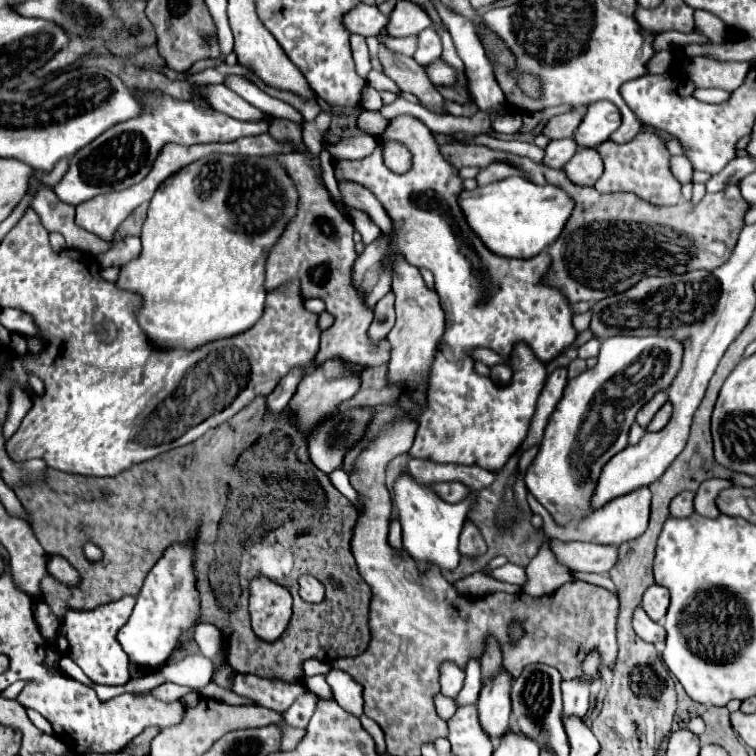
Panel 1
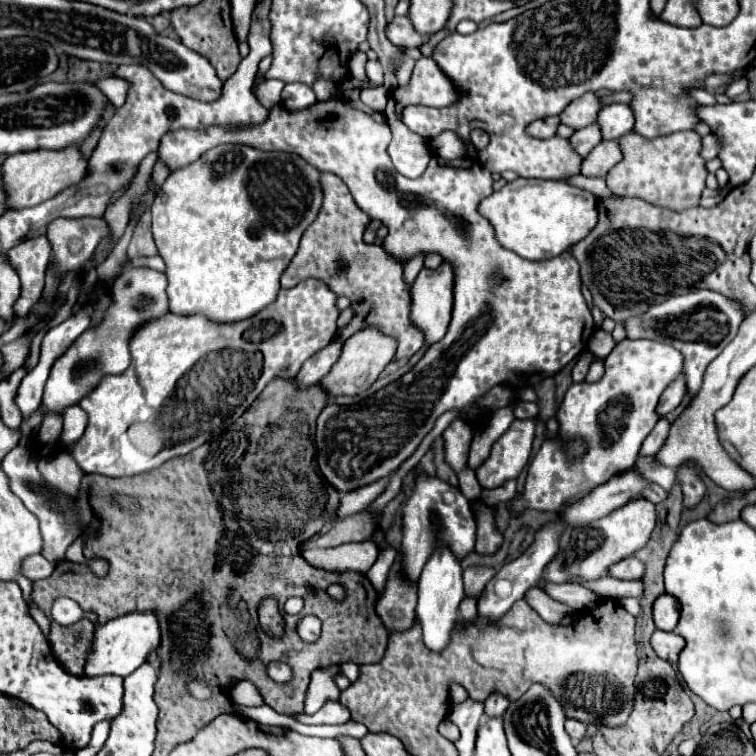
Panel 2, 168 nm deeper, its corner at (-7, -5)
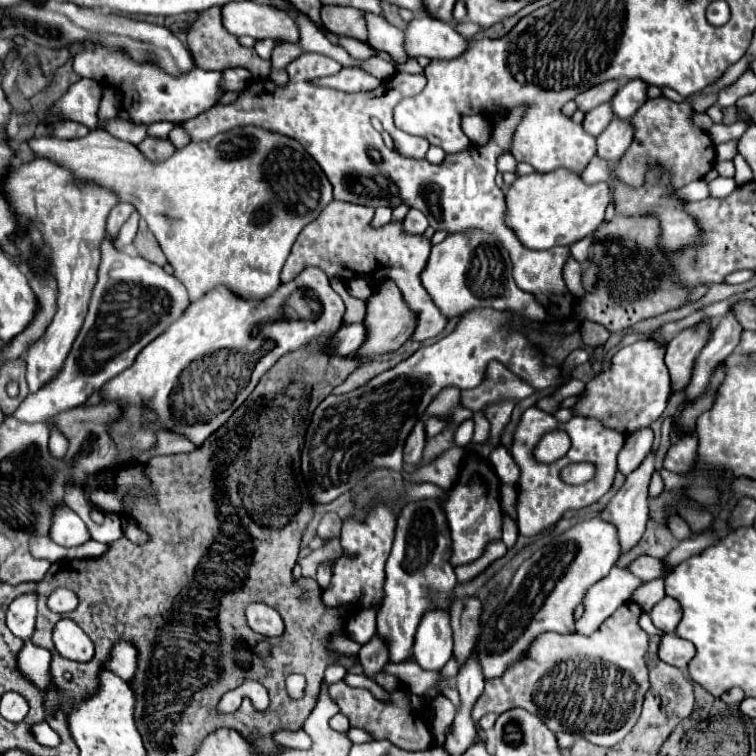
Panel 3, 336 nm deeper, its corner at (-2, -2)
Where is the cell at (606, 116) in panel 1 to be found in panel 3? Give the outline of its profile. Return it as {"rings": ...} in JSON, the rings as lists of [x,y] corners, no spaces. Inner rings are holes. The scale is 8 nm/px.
{"rings":[[[639,80],[627,82],[627,84],[613,96],[613,100],[611,100],[611,108],[613,108],[615,118],[631,120],[633,114],[635,114],[635,112],[643,106],[643,102],[647,100],[645,90],[647,90],[647,84],[645,84],[645,82],[639,82]]]}

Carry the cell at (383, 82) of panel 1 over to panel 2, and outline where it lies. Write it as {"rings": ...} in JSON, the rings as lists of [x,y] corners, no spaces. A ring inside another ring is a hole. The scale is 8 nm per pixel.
{"rings":[[[366,61],[366,77],[374,83],[382,83],[384,81],[384,69],[378,61]]]}

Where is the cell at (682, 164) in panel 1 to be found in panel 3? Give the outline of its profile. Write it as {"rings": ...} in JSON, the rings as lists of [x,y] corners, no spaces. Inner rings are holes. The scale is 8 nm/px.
{"rings":[[[725,142],[723,146],[717,146],[715,148],[715,156],[717,156],[717,160],[733,160],[735,158],[735,146],[737,146],[737,142]]]}

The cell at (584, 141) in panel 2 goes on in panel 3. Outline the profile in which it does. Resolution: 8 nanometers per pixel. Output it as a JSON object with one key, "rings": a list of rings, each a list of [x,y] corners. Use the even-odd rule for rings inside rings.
{"rings":[[[605,104],[605,106],[597,106],[595,110],[587,112],[585,114],[585,120],[583,120],[583,130],[591,136],[599,136],[611,122],[611,106]]]}

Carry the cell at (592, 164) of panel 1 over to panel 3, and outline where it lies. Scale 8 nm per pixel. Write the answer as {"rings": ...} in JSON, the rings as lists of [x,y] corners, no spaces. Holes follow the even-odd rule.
{"rings":[[[613,118],[611,124],[597,136],[597,156],[607,162],[617,162],[633,142],[633,130],[629,122]]]}

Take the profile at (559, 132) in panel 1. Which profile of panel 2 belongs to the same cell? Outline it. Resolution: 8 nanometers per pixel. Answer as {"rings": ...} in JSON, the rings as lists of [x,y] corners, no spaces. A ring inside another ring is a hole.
{"rings":[[[586,93],[568,105],[560,113],[560,119],[562,119],[562,123],[566,123],[574,129],[582,129],[596,121],[600,109],[602,109],[602,99],[596,93]]]}

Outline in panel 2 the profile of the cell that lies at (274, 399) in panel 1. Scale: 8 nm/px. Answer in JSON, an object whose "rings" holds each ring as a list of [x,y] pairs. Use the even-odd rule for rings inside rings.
{"rings":[[[336,339],[336,341],[332,341],[328,347],[320,349],[314,357],[310,357],[310,359],[302,365],[300,373],[296,375],[298,381],[300,381],[300,385],[302,385],[302,387],[304,387],[304,385],[308,387],[308,385],[312,385],[312,383],[318,383],[324,375],[328,375],[330,369],[332,369],[332,365],[338,361],[338,357],[340,357],[340,353],[342,353],[342,347],[344,347],[344,341],[342,341],[342,339]]]}

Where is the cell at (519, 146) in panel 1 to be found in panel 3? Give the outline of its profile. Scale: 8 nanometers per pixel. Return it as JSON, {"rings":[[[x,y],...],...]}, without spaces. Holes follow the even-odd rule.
{"rings":[[[705,180],[691,182],[691,184],[683,186],[683,188],[677,188],[677,190],[673,192],[673,196],[675,196],[677,200],[681,200],[681,202],[697,202],[697,200],[703,200],[703,198],[709,196],[709,194],[707,194],[707,182],[705,182]]]}

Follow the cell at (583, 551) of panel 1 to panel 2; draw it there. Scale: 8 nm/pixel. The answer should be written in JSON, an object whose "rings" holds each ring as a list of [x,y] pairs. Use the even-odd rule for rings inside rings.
{"rings":[[[628,557],[624,561],[618,561],[610,567],[610,577],[626,579],[626,581],[638,581],[644,577],[644,563],[636,557]]]}

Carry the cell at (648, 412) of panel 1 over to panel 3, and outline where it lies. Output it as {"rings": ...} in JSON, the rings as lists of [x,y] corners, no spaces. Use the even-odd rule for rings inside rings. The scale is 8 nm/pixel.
{"rings":[[[683,330],[669,342],[665,364],[669,368],[673,392],[687,388],[687,384],[691,382],[695,358],[705,344],[707,344],[707,330]]]}

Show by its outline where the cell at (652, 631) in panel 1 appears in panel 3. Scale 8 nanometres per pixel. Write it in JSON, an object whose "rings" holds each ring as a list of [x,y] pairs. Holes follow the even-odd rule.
{"rings":[[[665,634],[665,636],[661,636],[659,658],[663,662],[685,670],[687,662],[693,658],[693,654],[695,654],[695,648],[691,646],[691,642],[679,638],[677,634]]]}

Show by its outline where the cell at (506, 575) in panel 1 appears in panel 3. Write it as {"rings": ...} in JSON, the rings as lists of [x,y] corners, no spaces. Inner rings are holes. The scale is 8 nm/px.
{"rings":[[[613,566],[603,580],[595,582],[585,592],[585,598],[583,598],[585,612],[581,616],[581,628],[577,628],[577,632],[579,634],[595,632],[601,626],[601,622],[615,612],[615,608],[619,608],[623,602],[629,600],[631,592],[639,584],[641,584],[639,578],[635,578],[623,568]]]}

